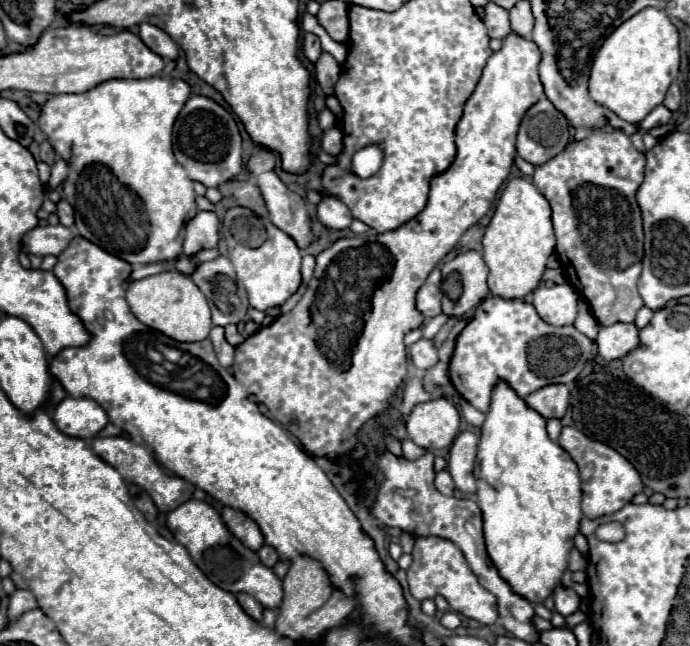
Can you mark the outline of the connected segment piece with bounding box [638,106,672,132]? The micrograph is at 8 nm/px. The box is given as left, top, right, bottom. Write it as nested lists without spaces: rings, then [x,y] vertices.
[[[656,106],[644,120],[638,122],[638,130],[640,132],[648,132],[656,126],[662,126],[662,124],[668,124],[672,118],[672,112],[666,108],[666,106]]]

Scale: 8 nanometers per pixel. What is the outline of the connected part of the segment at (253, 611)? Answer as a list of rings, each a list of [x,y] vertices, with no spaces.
[[[238,592],[236,598],[238,598],[240,606],[244,608],[244,612],[246,612],[248,616],[252,616],[256,622],[262,620],[262,610],[264,610],[264,606],[262,606],[254,596],[250,596],[250,594],[246,594],[246,592]]]

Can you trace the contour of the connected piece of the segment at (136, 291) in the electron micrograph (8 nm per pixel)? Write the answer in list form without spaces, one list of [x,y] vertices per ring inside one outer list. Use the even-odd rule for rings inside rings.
[[[176,270],[130,282],[126,290],[126,302],[138,320],[178,342],[204,340],[212,330],[210,306],[206,304],[206,298],[186,274]]]

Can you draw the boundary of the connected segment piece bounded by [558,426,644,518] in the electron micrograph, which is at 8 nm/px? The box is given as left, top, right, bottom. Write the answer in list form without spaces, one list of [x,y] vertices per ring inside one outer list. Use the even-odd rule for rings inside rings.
[[[564,426],[562,434],[558,438],[558,444],[572,456],[572,460],[578,464],[582,482],[581,508],[586,518],[600,518],[606,514],[612,514],[620,508],[624,508],[632,498],[644,490],[644,484],[640,480],[640,474],[636,468],[618,452],[614,452],[610,446],[602,442],[594,442],[586,438],[582,432],[578,432],[574,426]]]

